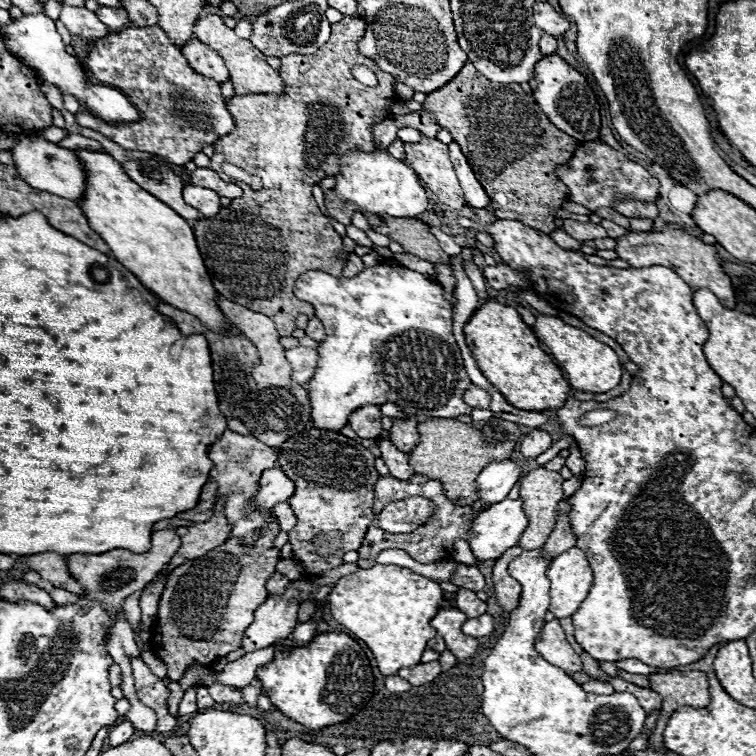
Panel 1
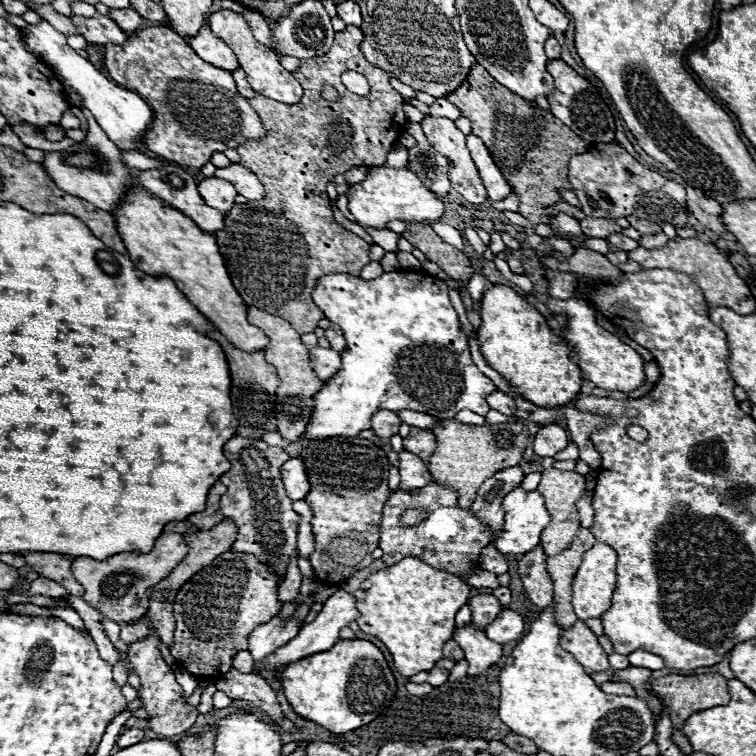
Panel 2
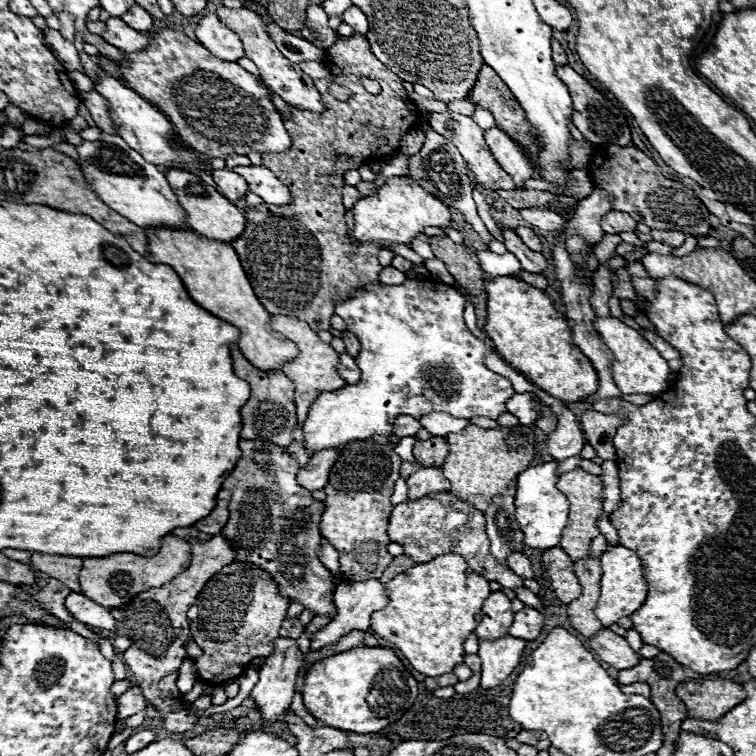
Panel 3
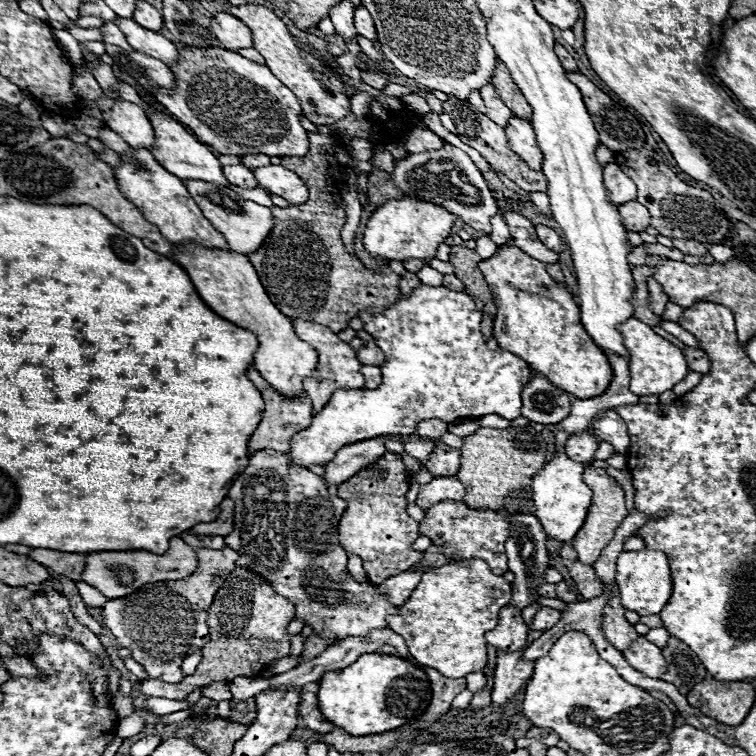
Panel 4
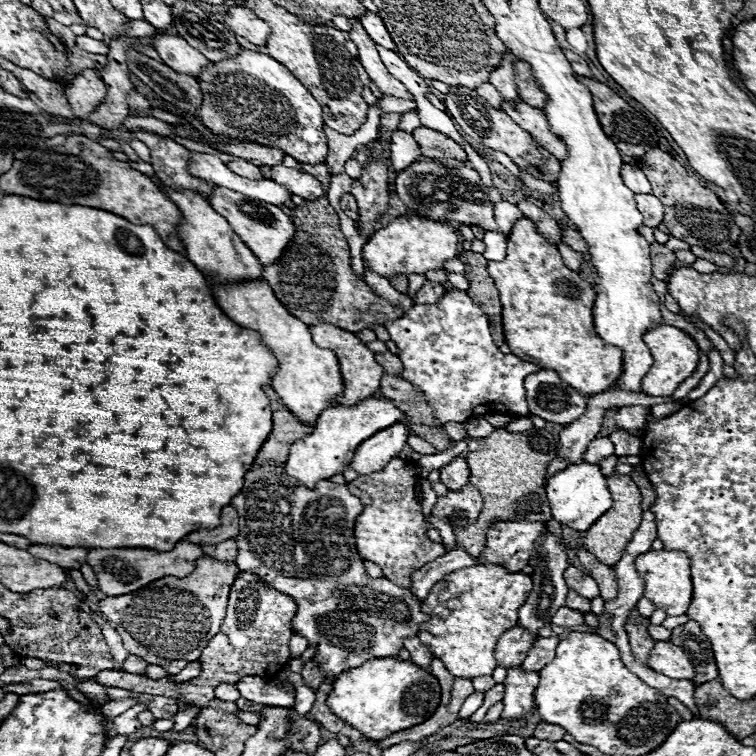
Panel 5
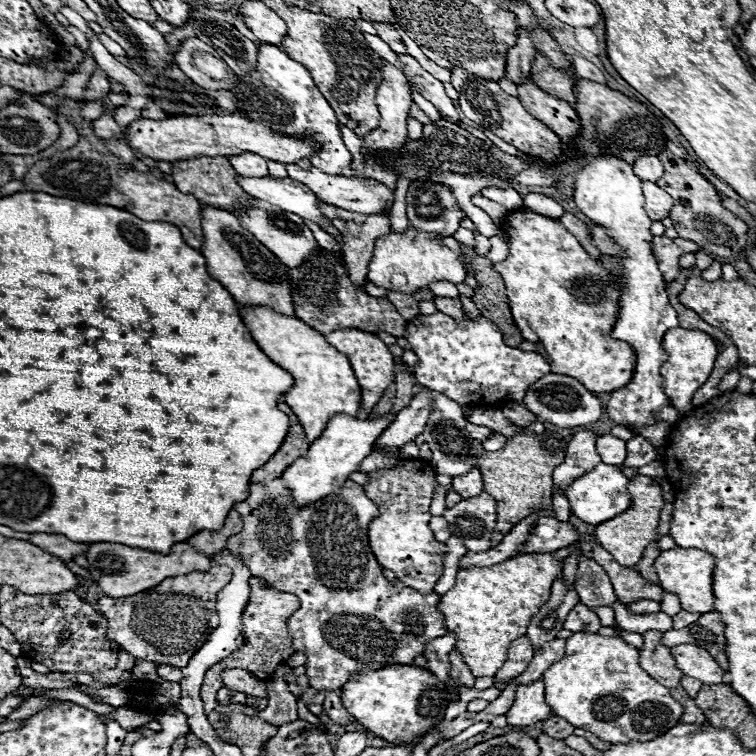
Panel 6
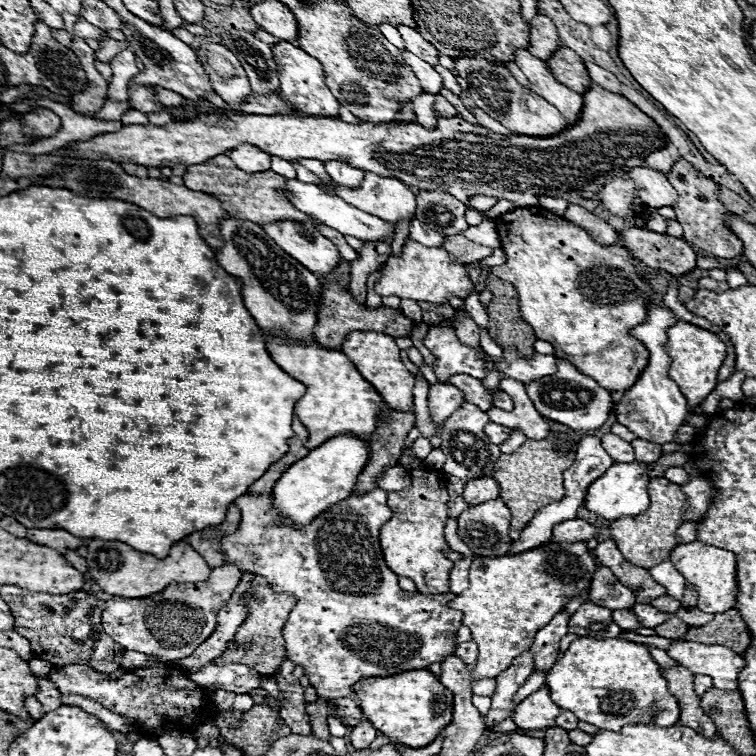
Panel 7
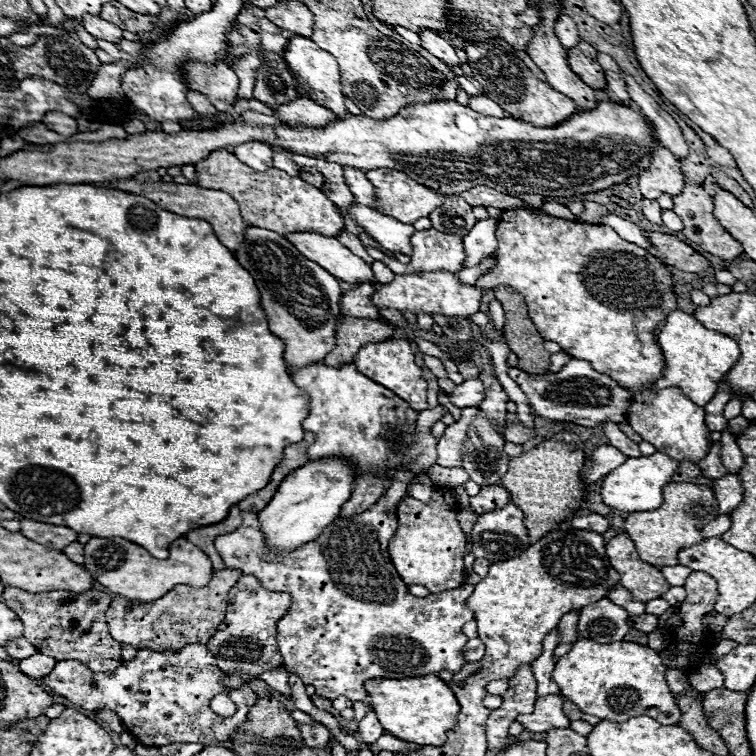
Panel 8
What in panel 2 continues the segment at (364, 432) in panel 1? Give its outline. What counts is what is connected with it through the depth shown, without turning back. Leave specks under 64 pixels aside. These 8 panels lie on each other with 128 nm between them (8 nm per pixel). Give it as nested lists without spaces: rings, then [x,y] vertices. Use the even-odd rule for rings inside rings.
[[[378,412],[376,416],[372,416],[372,430],[380,438],[396,436],[400,424],[402,424],[402,420],[396,412]]]

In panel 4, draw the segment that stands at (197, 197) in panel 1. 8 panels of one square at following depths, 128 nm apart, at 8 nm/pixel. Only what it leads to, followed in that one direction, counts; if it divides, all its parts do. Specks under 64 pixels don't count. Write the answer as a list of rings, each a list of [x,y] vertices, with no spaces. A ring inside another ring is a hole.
[[[242,164],[224,166],[224,176],[226,176],[234,186],[240,186],[240,188],[256,188],[256,186],[258,186],[252,170],[246,168],[246,166],[242,166]]]

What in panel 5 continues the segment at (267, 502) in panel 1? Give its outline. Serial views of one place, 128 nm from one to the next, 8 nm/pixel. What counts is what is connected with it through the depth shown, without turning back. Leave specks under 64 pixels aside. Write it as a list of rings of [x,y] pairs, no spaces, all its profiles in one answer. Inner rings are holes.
[[[406,420],[384,428],[384,432],[378,432],[370,440],[366,440],[364,446],[360,446],[360,452],[356,452],[356,456],[352,458],[350,468],[354,468],[358,474],[376,472],[376,468],[382,468],[384,464],[388,464],[388,460],[398,456],[398,452],[406,446],[410,434],[412,430]]]

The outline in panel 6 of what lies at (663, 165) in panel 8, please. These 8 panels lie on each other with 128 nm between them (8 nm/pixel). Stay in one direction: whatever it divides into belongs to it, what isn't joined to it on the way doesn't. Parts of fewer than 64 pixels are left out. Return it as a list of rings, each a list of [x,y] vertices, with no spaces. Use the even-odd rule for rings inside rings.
[[[646,180],[644,186],[642,186],[642,192],[644,192],[644,210],[648,212],[648,216],[652,220],[662,220],[670,214],[672,206],[674,206],[674,200],[656,182]]]

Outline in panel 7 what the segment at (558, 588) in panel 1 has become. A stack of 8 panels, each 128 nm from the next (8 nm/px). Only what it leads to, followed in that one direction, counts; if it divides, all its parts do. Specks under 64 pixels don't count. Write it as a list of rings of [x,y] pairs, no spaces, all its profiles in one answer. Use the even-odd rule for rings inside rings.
[[[690,542],[690,544],[680,544],[672,550],[670,562],[676,566],[678,572],[684,574],[686,584],[694,584],[700,592],[698,600],[698,610],[702,612],[726,612],[728,608],[736,606],[738,598],[738,578],[736,578],[736,556],[728,550],[702,544],[702,542]]]

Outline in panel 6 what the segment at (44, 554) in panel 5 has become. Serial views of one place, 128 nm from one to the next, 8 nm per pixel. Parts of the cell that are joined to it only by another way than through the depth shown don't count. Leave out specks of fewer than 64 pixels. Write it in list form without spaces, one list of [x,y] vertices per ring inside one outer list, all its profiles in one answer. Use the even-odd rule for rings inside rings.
[[[40,532],[30,534],[30,542],[40,546],[42,550],[62,558],[64,562],[72,560],[78,554],[84,554],[88,550],[88,546],[90,546],[90,544],[82,544],[82,542],[72,542],[62,534],[40,534]]]

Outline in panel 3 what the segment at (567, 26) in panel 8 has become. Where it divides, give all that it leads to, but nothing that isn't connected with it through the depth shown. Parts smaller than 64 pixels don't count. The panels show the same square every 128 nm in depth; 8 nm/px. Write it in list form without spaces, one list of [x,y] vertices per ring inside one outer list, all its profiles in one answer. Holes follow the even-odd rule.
[[[476,108],[476,112],[474,112],[474,116],[472,116],[476,122],[480,122],[480,128],[492,128],[492,126],[496,126],[496,120],[494,120],[494,116],[492,116],[492,112],[490,110],[486,110],[486,108]]]

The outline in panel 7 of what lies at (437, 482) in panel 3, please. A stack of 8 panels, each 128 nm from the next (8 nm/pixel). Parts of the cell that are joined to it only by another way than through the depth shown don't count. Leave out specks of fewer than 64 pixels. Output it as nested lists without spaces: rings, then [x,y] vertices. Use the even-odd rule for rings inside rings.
[[[490,500],[468,508],[458,518],[460,538],[478,556],[506,556],[512,550],[510,538],[512,512],[502,500]]]

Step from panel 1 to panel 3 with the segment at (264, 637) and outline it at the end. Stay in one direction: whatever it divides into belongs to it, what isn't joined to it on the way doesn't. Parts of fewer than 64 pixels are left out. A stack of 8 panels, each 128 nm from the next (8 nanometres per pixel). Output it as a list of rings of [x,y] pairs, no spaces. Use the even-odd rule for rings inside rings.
[[[288,638],[276,640],[276,652],[272,656],[266,656],[266,662],[260,670],[260,680],[254,686],[254,690],[250,692],[250,698],[258,704],[258,710],[260,710],[266,724],[282,722],[286,712],[290,710],[292,698],[296,694],[296,678],[300,674],[302,660],[304,660],[304,654],[298,650],[298,644]]]

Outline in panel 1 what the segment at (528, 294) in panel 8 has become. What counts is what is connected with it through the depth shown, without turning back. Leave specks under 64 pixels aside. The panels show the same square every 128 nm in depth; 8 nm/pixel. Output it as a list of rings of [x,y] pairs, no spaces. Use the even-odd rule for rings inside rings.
[[[492,298],[472,314],[464,326],[464,334],[478,368],[512,406],[522,410],[554,410],[564,406],[572,392],[570,382],[554,358],[542,350],[542,342],[516,308]]]

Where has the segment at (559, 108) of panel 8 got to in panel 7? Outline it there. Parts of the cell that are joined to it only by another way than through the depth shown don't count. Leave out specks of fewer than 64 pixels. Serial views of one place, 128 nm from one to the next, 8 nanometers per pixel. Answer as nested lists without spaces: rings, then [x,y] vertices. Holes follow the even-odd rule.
[[[458,58],[456,60],[458,76],[466,82],[466,92],[474,100],[478,108],[484,108],[490,116],[498,118],[510,132],[528,134],[528,136],[552,136],[562,132],[568,122],[562,112],[546,102],[542,96],[532,92],[530,88],[522,86],[506,62],[488,62],[484,58]]]

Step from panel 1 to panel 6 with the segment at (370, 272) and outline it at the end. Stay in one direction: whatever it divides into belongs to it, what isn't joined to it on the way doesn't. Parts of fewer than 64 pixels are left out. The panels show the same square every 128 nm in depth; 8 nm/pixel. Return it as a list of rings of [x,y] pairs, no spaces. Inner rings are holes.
[[[442,312],[418,316],[406,324],[404,338],[412,344],[420,364],[414,370],[418,384],[456,400],[464,412],[474,406],[496,406],[500,402],[522,404],[526,388],[550,374],[550,364],[542,354],[524,352],[504,344],[502,334],[486,318],[458,322]],[[386,414],[374,420],[336,416],[336,420],[332,420],[332,424],[328,424],[328,428],[310,444],[310,450],[300,456],[300,460],[296,460],[292,466],[288,466],[282,474],[282,480],[286,482],[294,504],[298,508],[304,508],[312,502],[326,498],[328,494],[338,492],[348,482],[348,476],[358,470],[360,462],[372,454],[372,444],[386,430],[392,418],[394,414]]]

